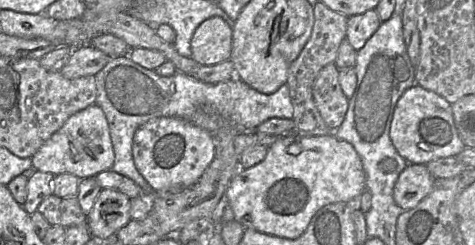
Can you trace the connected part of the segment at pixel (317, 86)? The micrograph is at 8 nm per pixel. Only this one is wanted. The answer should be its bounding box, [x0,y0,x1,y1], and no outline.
[313,62,349,132]

